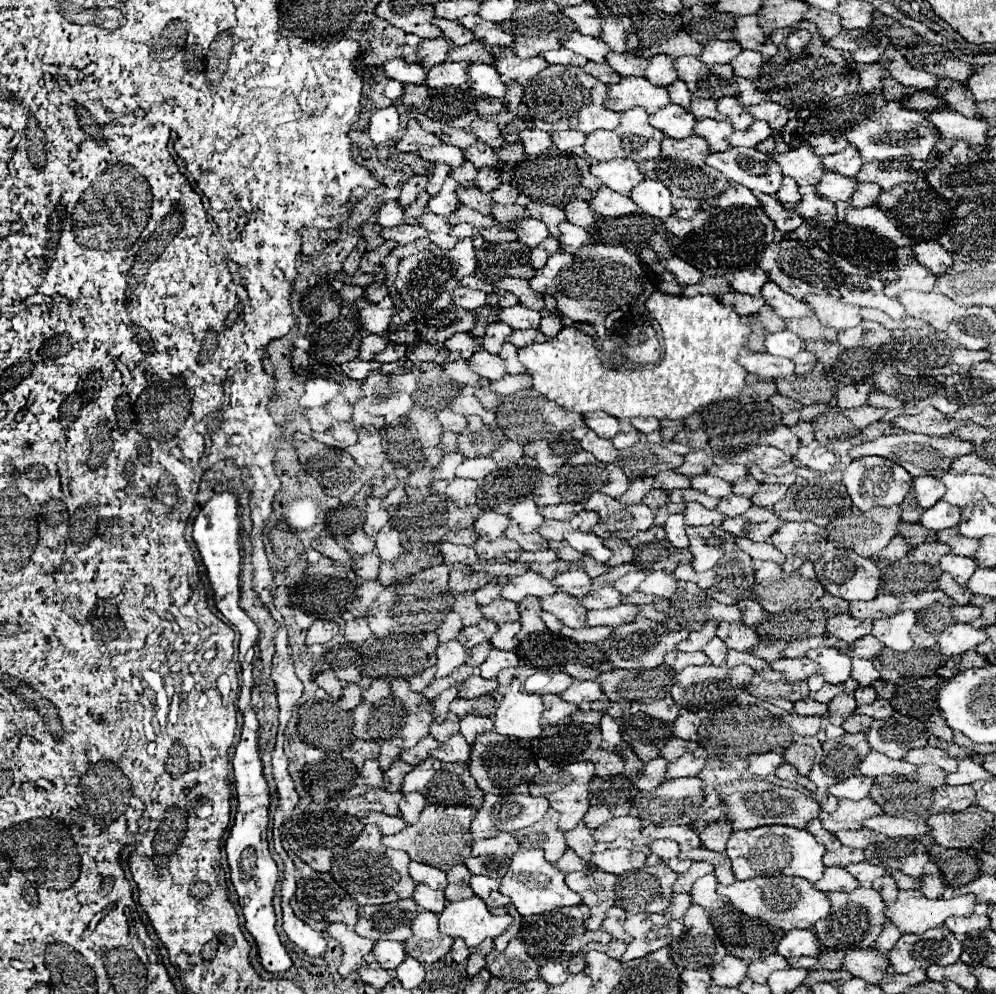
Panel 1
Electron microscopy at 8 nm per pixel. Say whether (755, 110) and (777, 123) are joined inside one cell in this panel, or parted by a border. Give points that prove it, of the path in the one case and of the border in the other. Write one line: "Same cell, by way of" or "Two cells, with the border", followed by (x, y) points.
Same cell, by way of (771, 120)

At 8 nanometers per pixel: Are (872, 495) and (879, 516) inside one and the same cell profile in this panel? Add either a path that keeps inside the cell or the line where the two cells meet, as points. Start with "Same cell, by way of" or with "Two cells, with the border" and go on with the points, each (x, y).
Two cells, with the border (854, 507), (857, 507), (858, 509), (860, 509), (860, 511), (866, 512), (870, 509), (873, 509), (874, 507), (891, 507), (892, 505), (900, 505)

